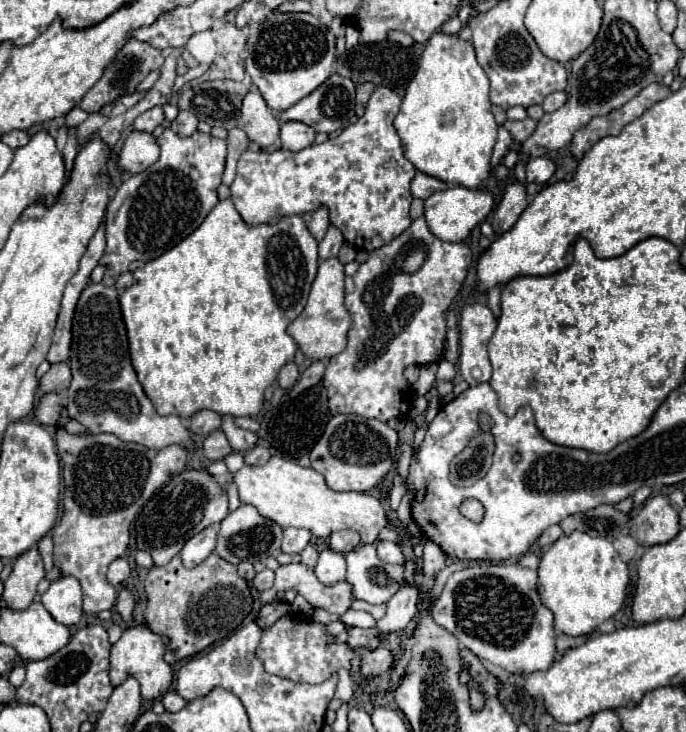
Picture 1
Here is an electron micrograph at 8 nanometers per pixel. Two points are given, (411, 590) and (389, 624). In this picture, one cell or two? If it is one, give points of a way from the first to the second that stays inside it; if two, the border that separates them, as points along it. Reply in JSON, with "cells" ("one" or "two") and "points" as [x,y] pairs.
{"cells":"one","points":[[404,598]]}

